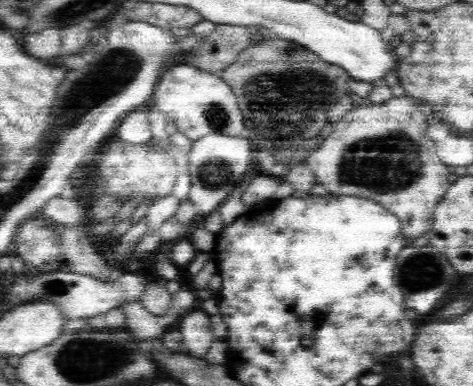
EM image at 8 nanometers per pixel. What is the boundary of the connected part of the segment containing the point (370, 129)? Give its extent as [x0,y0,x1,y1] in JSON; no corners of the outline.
[306,97,448,238]

